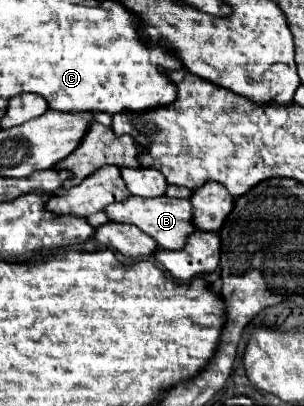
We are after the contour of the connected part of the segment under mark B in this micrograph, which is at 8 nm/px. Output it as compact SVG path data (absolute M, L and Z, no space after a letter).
M130 195L124 203L114 203L112 207L106 207L104 213L110 221L116 223L132 223L140 231L148 233L162 249L182 249L186 243L186 237L194 231L192 227L192 205L188 199L172 199L172 197L156 197L156 199L140 199L136 195Z

